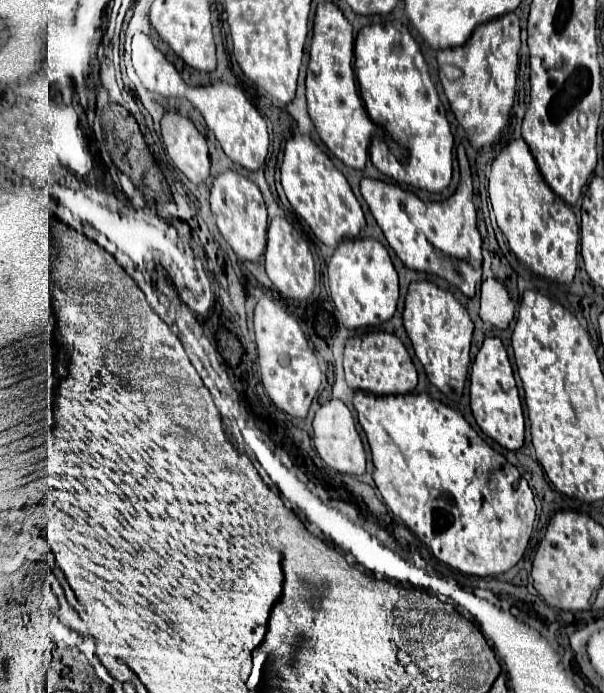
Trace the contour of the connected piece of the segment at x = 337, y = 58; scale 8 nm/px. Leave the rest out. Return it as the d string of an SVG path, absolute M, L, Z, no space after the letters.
M321 1L315 13L311 59L307 69L307 105L315 129L329 151L353 169L365 169L367 151L375 125L367 115L363 99L357 89L353 71L353 25L345 19L341 9L331 1Z

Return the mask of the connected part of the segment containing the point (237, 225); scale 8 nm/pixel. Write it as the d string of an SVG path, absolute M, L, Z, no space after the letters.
M223 171L211 187L211 213L223 235L241 261L257 261L267 245L267 209L259 187L237 171Z

